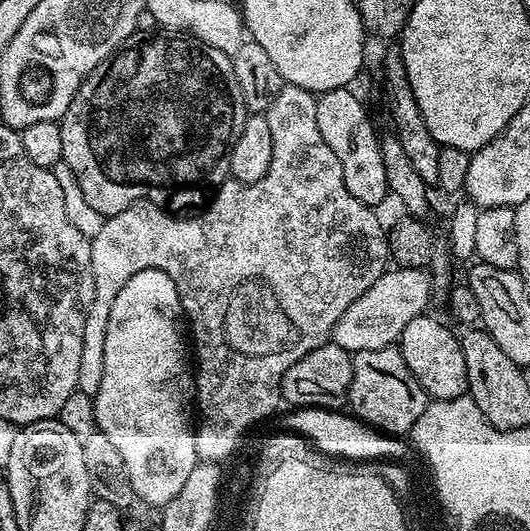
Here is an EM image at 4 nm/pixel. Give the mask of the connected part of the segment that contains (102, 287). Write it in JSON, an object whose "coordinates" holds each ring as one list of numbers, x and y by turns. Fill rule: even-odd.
{"coordinates":[[294,84,282,85,275,101,268,108,265,115,268,118,272,136,272,156,271,166,268,167,267,174,255,183,243,183,232,178,226,179,225,183,216,189,217,197,209,204,206,212,201,212,198,216,189,216,184,220,181,216,172,216,169,212,164,212,153,202,138,202,127,206,119,214,108,217,99,230,91,238,91,270,95,278,95,298,91,302,91,310,87,314,87,326,83,326,83,354,79,357,79,382,78,389,88,396,96,396,99,390,99,382,103,382,103,338,107,338,107,318,111,314,111,305,115,303,115,294,123,290,123,286,139,270,163,270,175,282,175,290,179,290,181,299,181,311,191,329,191,344,195,349,195,404,199,409,200,415,205,416,209,426,213,426,216,420,222,420,221,428,226,434,232,434,242,428,251,430,259,421,271,415,281,404,281,380,283,374,290,369,300,358,305,357,319,346,330,343,333,327,339,318,343,318,343,310,355,302,371,286,375,286,377,279,387,271,391,264,389,254,389,237,386,225,381,225,381,220,376,215,374,209,369,208,359,198,347,190,343,182,343,170,339,166,339,158,323,142,323,134,319,134,319,122,315,122,315,106,317,96,302,87]]}

